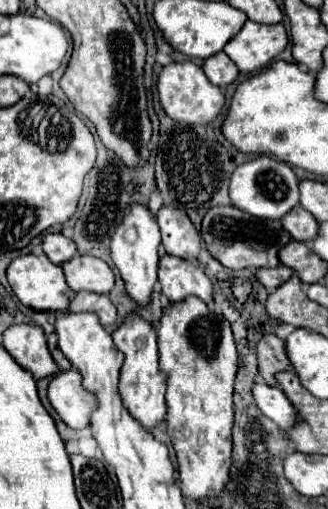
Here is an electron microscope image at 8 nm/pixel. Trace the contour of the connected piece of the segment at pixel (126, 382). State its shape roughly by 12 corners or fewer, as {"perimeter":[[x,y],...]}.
{"perimeter":[[129,317],[113,341],[125,355],[119,395],[147,431],[167,415],[157,337]]}

